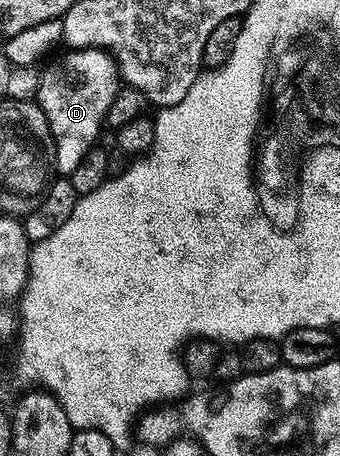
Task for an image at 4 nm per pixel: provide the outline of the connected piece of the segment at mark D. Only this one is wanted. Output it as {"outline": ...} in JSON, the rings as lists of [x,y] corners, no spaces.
{"outline":[[[69,48],[64,52],[62,58],[55,59],[46,70],[40,71],[35,97],[51,128],[53,164],[61,176],[75,172],[79,160],[98,145],[97,137],[106,125],[108,108],[116,100],[119,89],[117,65],[105,51]]]}

